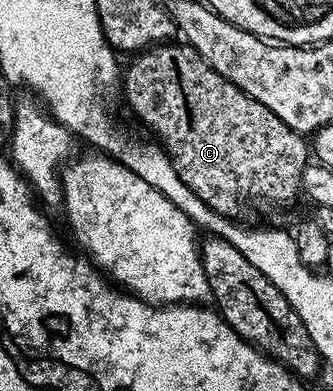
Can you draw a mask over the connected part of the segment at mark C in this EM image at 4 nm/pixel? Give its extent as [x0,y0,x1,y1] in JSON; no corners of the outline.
[124,44,308,216]

